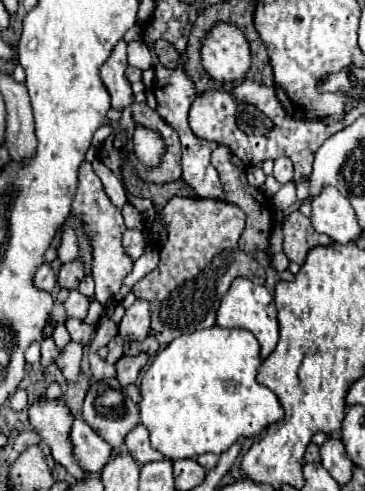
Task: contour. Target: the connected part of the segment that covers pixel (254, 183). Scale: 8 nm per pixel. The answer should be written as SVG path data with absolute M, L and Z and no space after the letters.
M251 165L247 167L247 181L251 183L251 187L261 187L265 183L265 173L261 167L257 165Z

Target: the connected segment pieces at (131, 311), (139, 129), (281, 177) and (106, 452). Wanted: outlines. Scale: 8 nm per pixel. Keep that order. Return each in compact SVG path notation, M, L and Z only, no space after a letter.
M137 299L123 315L119 323L119 335L123 341L143 341L149 335L149 303Z
M137 125L135 131L133 131L133 153L135 157L149 169L157 167L163 159L163 153L165 153L165 139L149 129L149 127L143 127L143 125Z
M279 157L279 159L275 159L273 177L275 177L281 185L289 183L289 181L293 179L293 163L291 163L291 159L287 159L287 157Z
M83 419L73 421L71 443L77 463L93 473L99 473L105 467L105 463L111 457L115 457L113 449Z

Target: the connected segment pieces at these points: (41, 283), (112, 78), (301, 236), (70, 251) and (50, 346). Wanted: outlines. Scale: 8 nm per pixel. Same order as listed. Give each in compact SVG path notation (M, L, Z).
M43 263L43 265L37 269L37 273L35 273L35 285L37 285L39 289L43 289L43 291L53 291L55 283L57 283L55 271L53 271L47 263Z
M121 39L113 47L103 67L99 67L99 77L107 87L111 95L111 107L115 109L125 109L127 105L133 103L133 91L131 83L125 79L125 67L127 67L127 43Z
M301 211L289 213L287 219L283 221L283 251L289 257L289 261L295 261L297 265L305 263L307 251L311 247L331 243L333 241L327 235L317 233L311 227L311 221Z
M63 229L63 241L59 247L59 261L71 263L77 259L77 237L73 229Z
M49 337L49 339L43 339L41 341L41 373L57 359L59 351L55 347L55 341Z

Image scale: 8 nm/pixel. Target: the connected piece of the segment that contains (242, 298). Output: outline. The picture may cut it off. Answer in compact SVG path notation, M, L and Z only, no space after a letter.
M235 279L227 291L227 295L221 299L219 311L217 311L217 325L221 327L239 327L239 329L247 329L251 331L259 345L261 345L261 357L265 359L277 345L279 339L279 327L277 327L277 311L275 311L275 303L273 303L273 295L263 287L263 285L255 285L249 279Z

